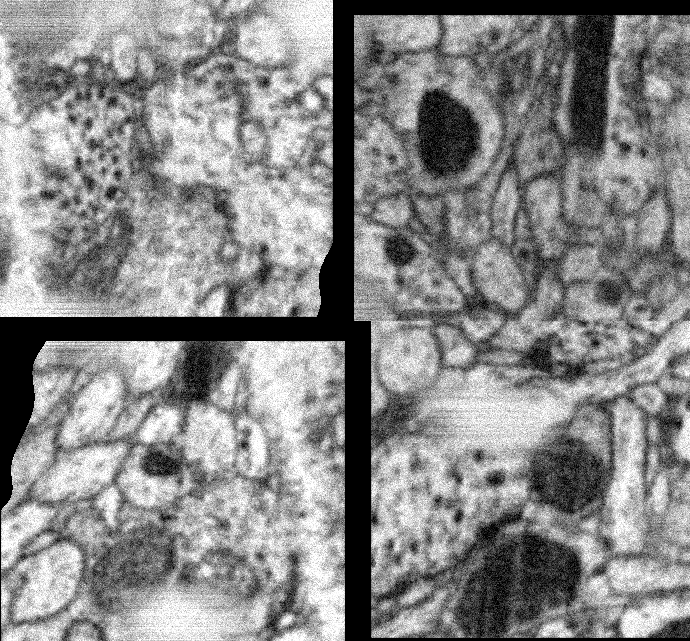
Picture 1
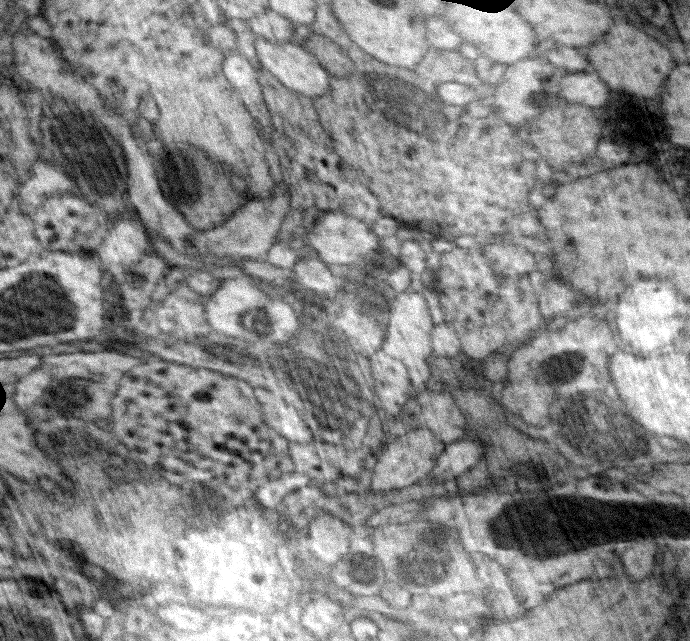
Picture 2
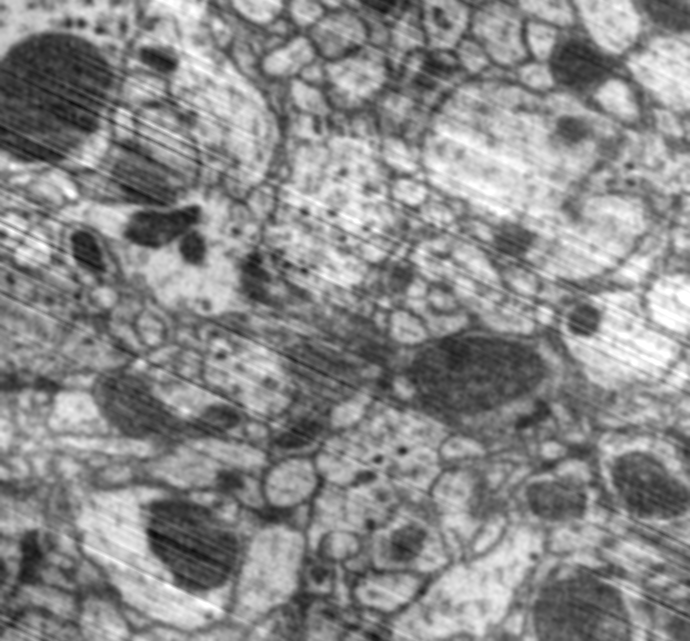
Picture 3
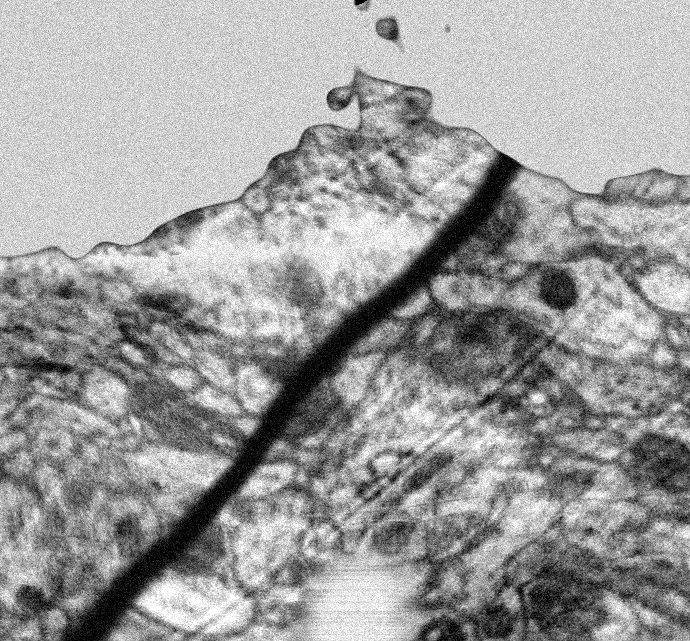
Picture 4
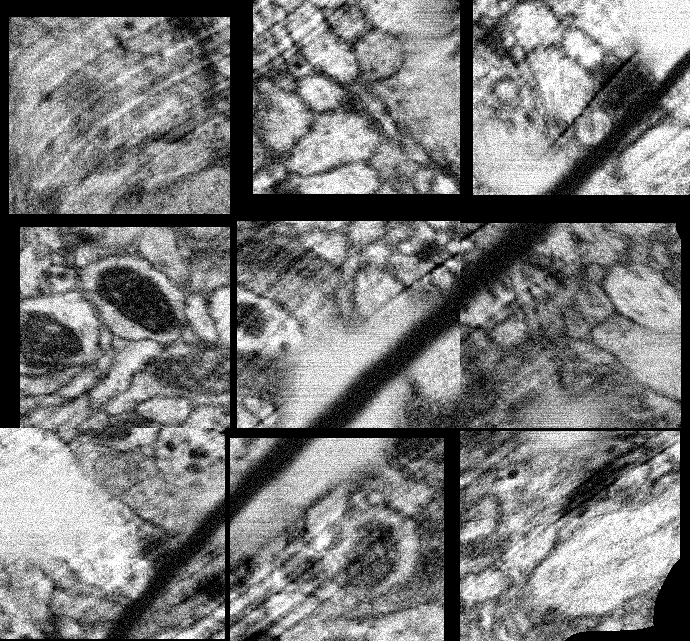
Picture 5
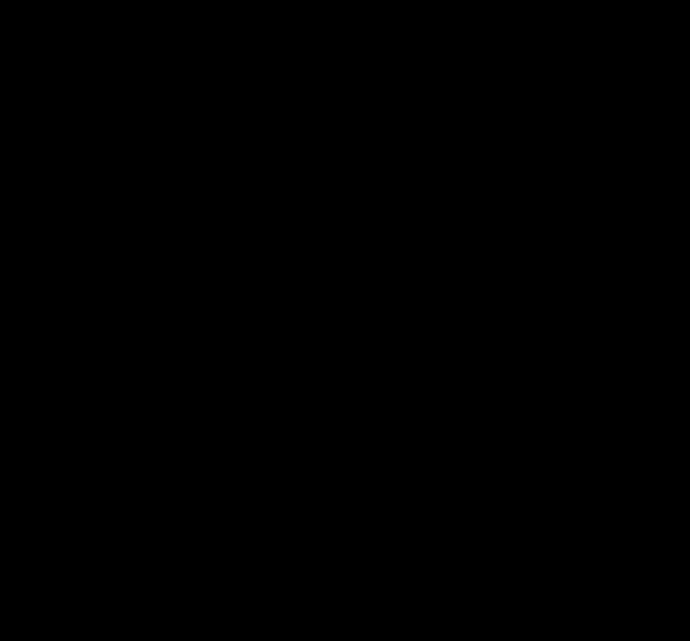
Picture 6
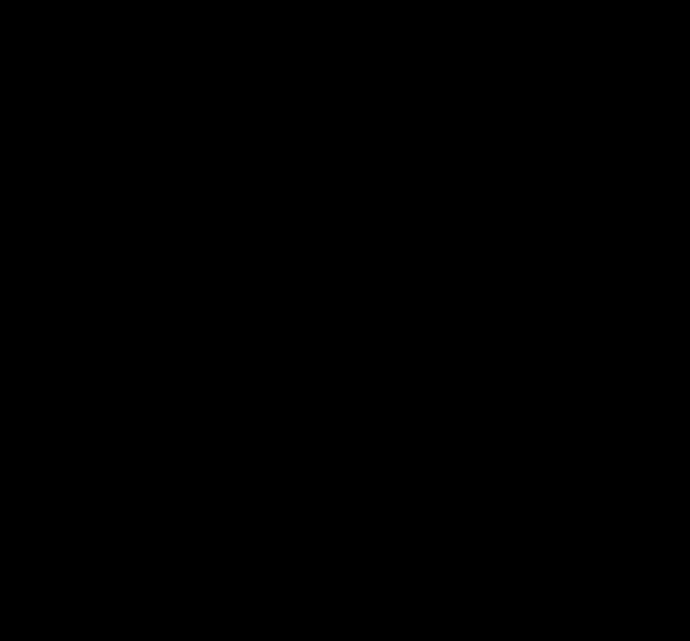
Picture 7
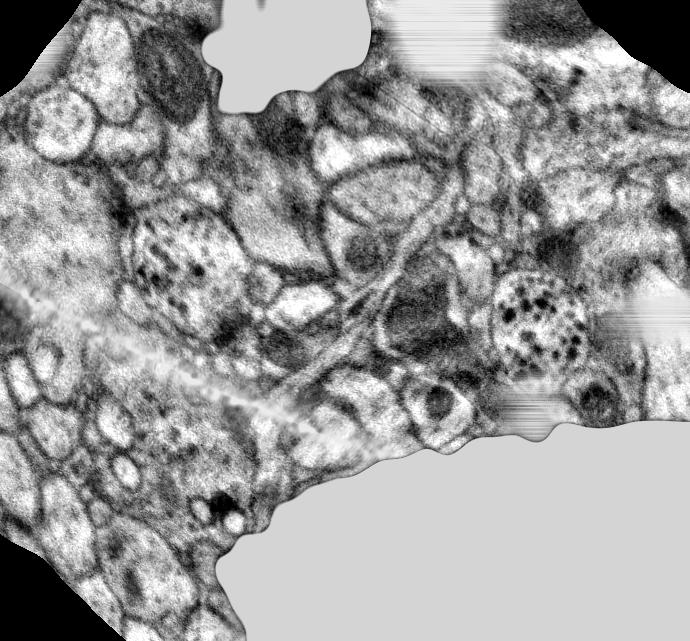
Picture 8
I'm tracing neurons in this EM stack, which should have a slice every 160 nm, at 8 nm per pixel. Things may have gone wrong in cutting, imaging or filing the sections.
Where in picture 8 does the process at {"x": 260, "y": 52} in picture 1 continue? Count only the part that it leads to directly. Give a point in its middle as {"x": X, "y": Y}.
{"x": 512, "y": 87}

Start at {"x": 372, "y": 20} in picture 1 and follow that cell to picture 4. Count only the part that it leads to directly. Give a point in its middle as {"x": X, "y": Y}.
{"x": 671, "y": 287}

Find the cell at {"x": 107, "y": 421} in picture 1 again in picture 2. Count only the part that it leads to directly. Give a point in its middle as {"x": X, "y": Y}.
{"x": 576, "y": 22}

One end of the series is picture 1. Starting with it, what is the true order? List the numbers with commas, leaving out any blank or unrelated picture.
1, 2, 8, 5, 3, 4

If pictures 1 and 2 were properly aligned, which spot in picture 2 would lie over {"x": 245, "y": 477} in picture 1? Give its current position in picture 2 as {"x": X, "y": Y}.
{"x": 538, "y": 190}

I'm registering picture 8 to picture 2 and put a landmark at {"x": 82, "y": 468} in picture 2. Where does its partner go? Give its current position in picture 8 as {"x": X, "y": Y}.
{"x": 646, "y": 343}

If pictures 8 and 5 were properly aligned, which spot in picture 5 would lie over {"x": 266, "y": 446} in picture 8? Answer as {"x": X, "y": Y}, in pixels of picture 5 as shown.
{"x": 418, "y": 176}

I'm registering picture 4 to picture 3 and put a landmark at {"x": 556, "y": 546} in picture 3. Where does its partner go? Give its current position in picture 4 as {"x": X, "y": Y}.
{"x": 552, "y": 529}

